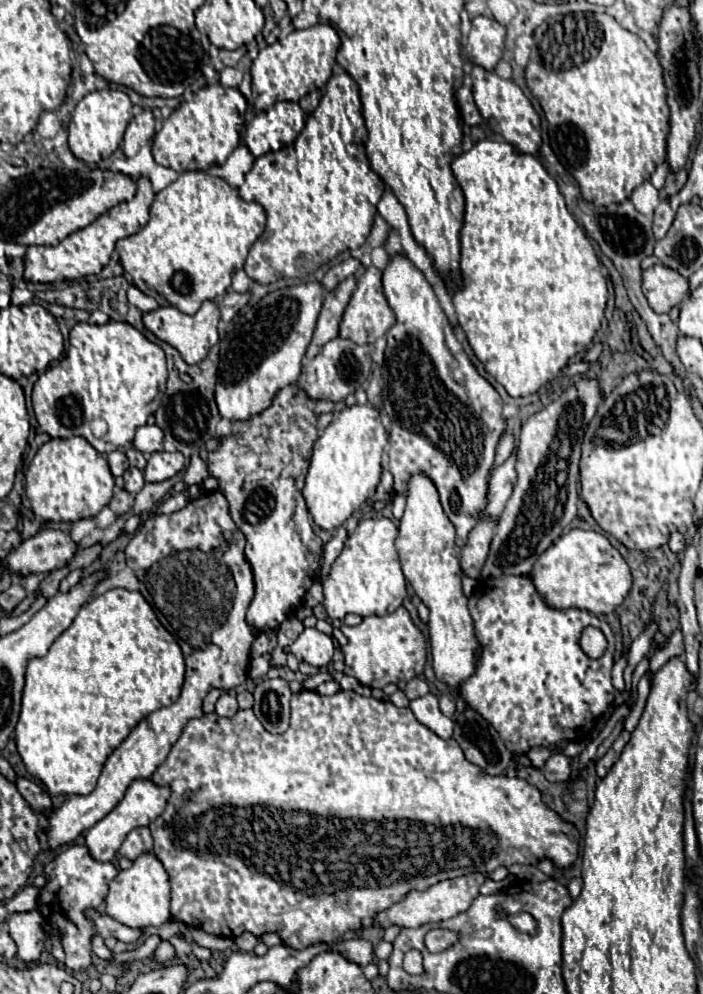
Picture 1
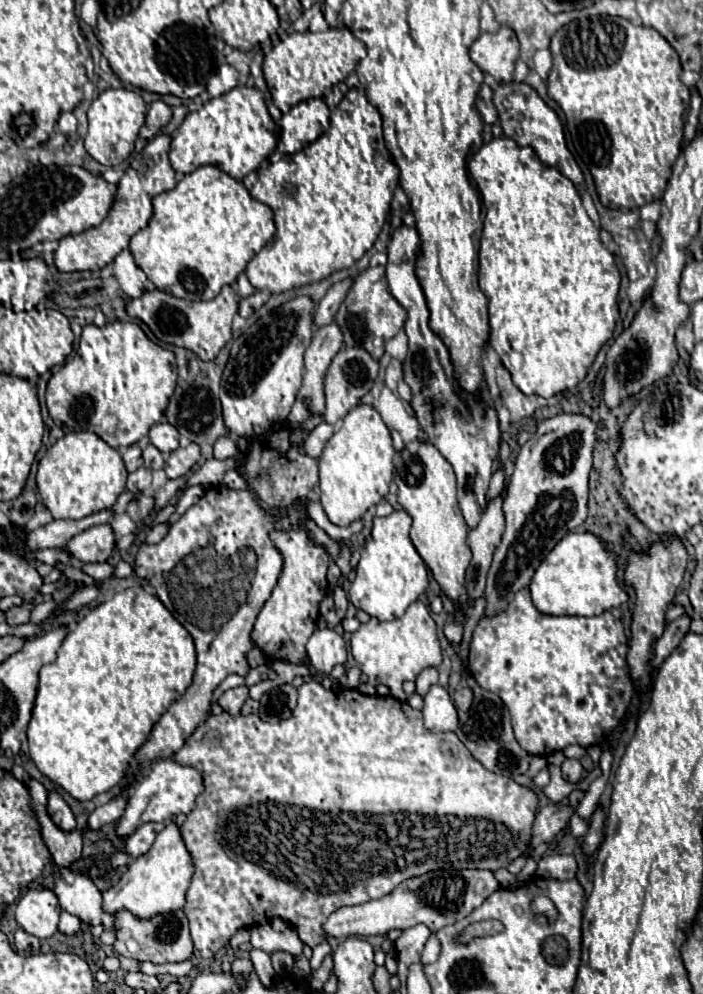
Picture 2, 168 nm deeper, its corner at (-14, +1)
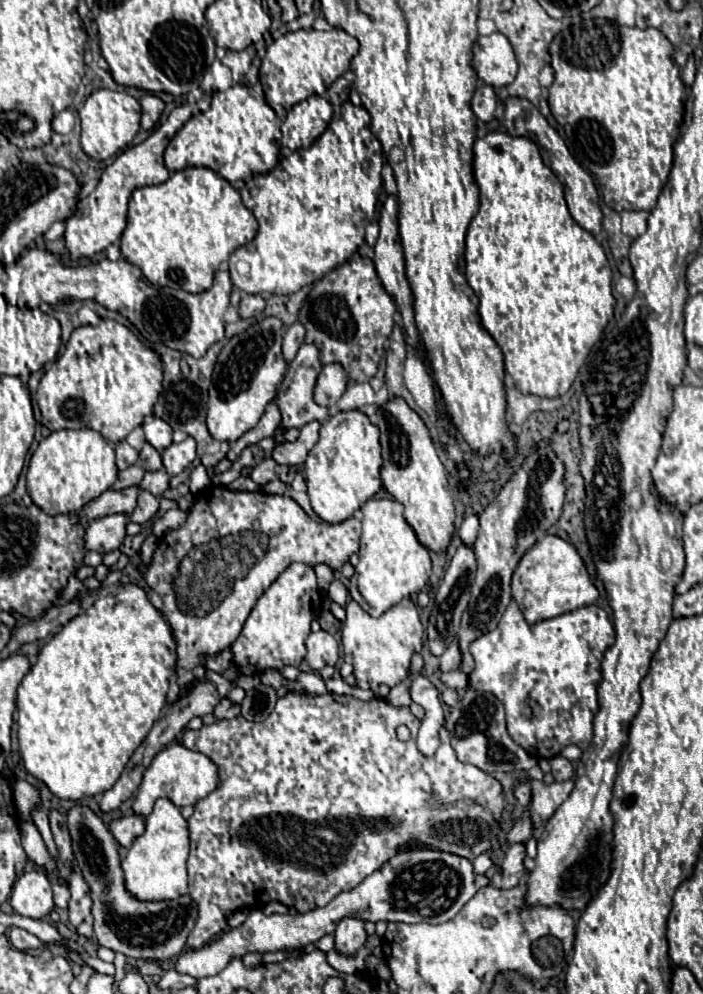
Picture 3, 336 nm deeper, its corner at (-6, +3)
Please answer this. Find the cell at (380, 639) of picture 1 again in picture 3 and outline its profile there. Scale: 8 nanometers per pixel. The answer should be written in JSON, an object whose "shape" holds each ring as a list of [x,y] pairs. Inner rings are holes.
{"shape":[[[409,598],[391,606],[379,618],[369,616],[355,600],[347,604],[347,620],[343,624],[343,652],[345,662],[353,664],[355,684],[359,688],[377,690],[379,684],[395,686],[409,676],[409,660],[413,652],[423,648],[423,626],[419,612]]]}

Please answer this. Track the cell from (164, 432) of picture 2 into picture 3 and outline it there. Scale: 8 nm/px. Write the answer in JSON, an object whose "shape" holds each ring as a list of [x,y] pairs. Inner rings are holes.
{"shape":[[[147,418],[143,422],[143,430],[145,430],[145,436],[147,436],[147,442],[157,448],[159,452],[165,450],[169,444],[171,444],[171,436],[173,436],[173,430],[171,426],[161,420],[161,418]]]}

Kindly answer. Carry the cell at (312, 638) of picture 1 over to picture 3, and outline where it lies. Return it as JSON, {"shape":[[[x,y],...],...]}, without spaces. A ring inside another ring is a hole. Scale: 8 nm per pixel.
{"shape":[[[313,632],[307,638],[307,656],[305,662],[311,666],[311,670],[321,670],[323,666],[335,666],[337,658],[339,658],[339,644],[337,640],[325,632]]]}

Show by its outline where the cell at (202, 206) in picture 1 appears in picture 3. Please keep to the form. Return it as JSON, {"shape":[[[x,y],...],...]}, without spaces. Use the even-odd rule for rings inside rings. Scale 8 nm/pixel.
{"shape":[[[185,168],[173,172],[167,182],[143,186],[131,194],[127,210],[127,226],[121,234],[121,254],[127,262],[141,268],[153,286],[169,286],[185,292],[205,292],[213,284],[219,264],[225,262],[235,248],[255,238],[255,216],[243,206],[239,192],[209,168]]]}

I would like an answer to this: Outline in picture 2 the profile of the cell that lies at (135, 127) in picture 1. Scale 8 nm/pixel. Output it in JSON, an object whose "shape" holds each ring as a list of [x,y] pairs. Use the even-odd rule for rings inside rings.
{"shape":[[[157,100],[157,102],[149,104],[149,112],[147,112],[145,124],[139,130],[139,136],[141,138],[147,138],[147,140],[159,136],[161,134],[161,128],[167,126],[169,120],[171,120],[171,108],[165,102]]]}

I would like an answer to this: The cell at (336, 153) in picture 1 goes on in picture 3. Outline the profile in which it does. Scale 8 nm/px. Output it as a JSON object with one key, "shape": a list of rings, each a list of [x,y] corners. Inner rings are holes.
{"shape":[[[349,102],[343,104],[317,142],[305,150],[295,150],[293,154],[281,158],[273,172],[245,182],[241,198],[245,208],[249,208],[257,218],[259,230],[251,242],[239,246],[229,256],[229,274],[235,288],[247,294],[293,294],[299,288],[321,280],[333,268],[345,264],[349,256],[365,242],[365,226],[375,216],[377,194],[381,190],[383,148],[369,130],[369,120],[365,120],[361,112],[365,114],[363,106],[355,108]]]}

